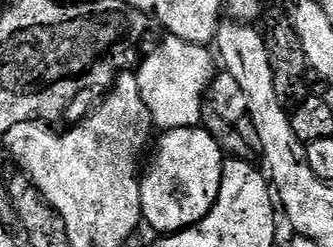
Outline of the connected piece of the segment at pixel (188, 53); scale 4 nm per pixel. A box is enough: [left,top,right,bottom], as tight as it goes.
[137,35,218,129]

